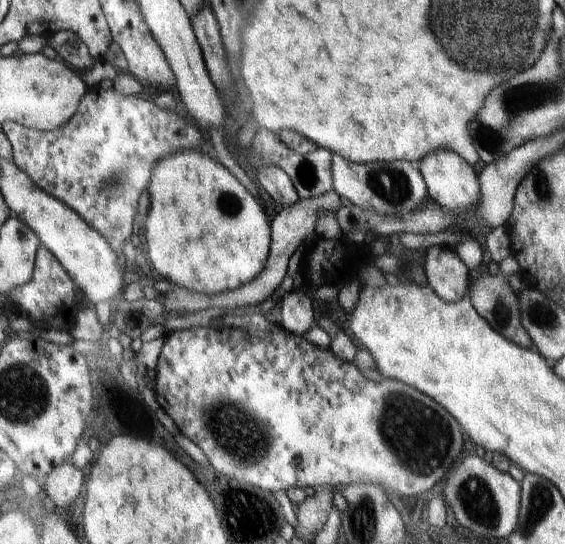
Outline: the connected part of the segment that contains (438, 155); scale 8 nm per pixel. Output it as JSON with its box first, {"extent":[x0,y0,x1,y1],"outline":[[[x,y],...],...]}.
{"extent":[418,151,481,217],"outline":[[[433,151],[425,155],[425,159],[419,161],[418,169],[427,185],[431,203],[443,207],[445,211],[451,211],[455,217],[461,215],[462,211],[473,213],[473,207],[481,203],[478,175],[473,170],[473,166],[459,155],[455,155],[453,151]]]}

